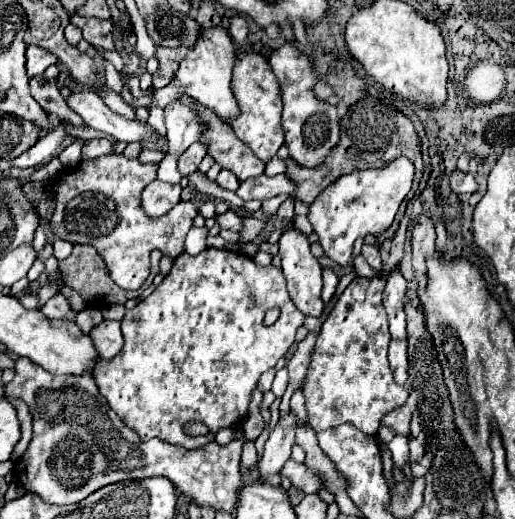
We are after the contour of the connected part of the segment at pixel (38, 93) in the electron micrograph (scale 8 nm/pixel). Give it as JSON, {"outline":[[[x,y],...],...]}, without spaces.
{"outline":[[[56,65],[49,66],[41,76],[35,76],[29,80],[31,84],[31,96],[41,104],[41,108],[47,114],[57,114],[61,120],[71,120],[75,126],[83,125],[83,120],[78,114],[73,114],[67,102],[61,98],[60,90],[57,88],[59,68]]]}

